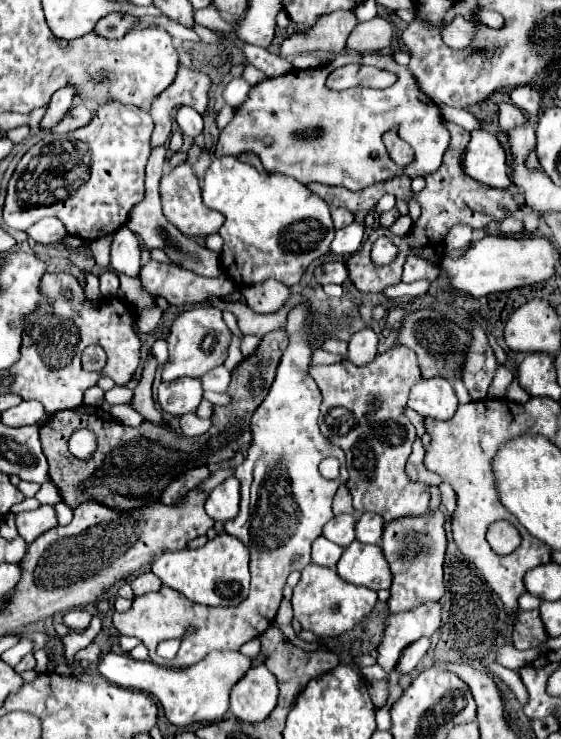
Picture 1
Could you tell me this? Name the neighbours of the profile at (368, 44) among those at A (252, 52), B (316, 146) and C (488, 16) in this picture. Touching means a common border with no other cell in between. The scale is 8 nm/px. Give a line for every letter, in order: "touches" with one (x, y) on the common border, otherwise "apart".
A: apart
B: touches (366, 52)
C: apart

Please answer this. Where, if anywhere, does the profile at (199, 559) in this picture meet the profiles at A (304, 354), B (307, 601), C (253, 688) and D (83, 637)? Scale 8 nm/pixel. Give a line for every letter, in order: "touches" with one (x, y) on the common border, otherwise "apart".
A: touches (221, 606)
B: apart
C: apart
D: apart

